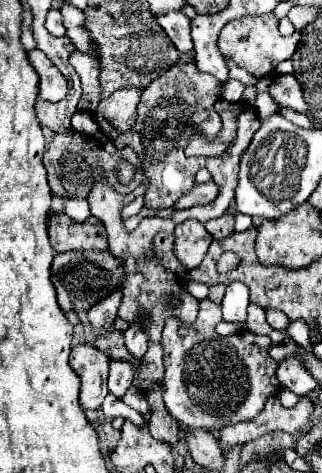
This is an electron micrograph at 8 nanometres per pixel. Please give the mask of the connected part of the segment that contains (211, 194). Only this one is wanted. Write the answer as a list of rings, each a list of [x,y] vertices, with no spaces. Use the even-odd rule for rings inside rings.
[[[209,182],[209,184],[195,184],[191,188],[191,192],[187,192],[185,196],[181,196],[175,202],[175,208],[191,208],[195,204],[209,204],[209,202],[215,200],[215,194],[217,194],[217,186],[213,182]]]

